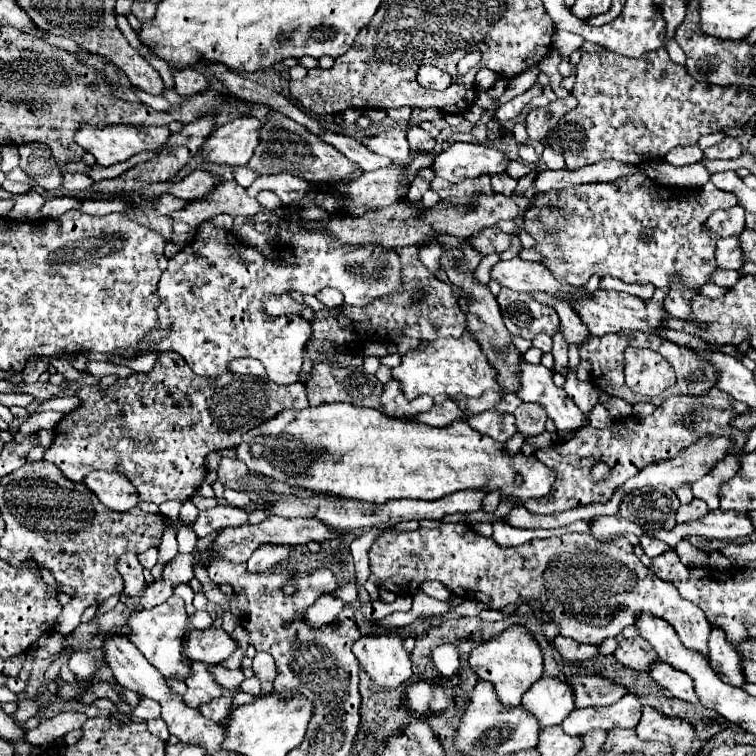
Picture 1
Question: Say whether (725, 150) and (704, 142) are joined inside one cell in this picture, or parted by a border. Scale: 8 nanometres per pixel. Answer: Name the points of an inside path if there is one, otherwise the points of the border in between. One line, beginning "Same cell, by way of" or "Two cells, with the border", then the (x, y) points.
Two cells, with the border (704, 152), (704, 149), (714, 147), (714, 145), (718, 145), (718, 143), (721, 143), (728, 137)

